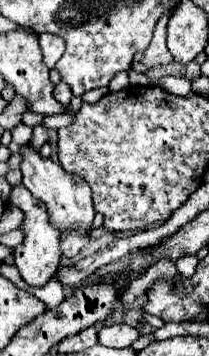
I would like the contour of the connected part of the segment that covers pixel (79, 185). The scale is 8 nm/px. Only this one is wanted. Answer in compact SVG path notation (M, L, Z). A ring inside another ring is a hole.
M27 144L21 146L19 154L21 154L23 186L47 206L51 222L59 230L67 230L71 226L75 226L77 230L83 230L83 232L91 230L95 210L93 210L93 204L91 204L91 188L89 188L89 184L85 184L85 180L81 176L65 172L59 162L53 162L51 158L43 158L39 154L39 150L29 148Z

